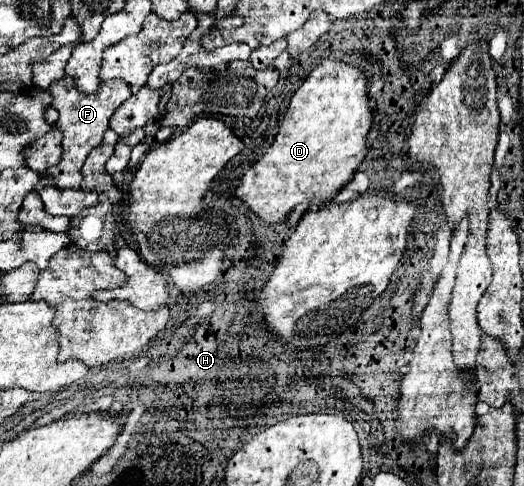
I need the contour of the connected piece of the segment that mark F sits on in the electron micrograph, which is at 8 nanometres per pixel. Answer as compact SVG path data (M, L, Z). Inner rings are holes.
M63 76L55 80L49 86L49 92L53 94L53 108L59 112L57 126L63 130L63 156L61 162L47 170L47 174L53 176L57 186L65 188L79 188L81 184L81 166L85 164L89 152L101 144L105 130L109 128L109 118L113 112L131 96L131 90L127 82L121 80L107 80L99 84L99 90L95 94L81 94L77 90L73 76Z

